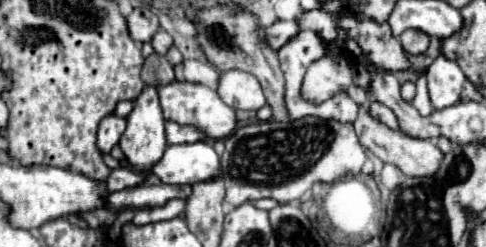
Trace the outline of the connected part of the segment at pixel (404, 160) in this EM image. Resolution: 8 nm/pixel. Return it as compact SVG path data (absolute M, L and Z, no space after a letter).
M362 105L358 119L354 121L354 129L356 135L360 139L360 143L370 149L376 157L380 157L384 163L394 163L396 167L402 169L404 175L408 177L432 177L438 173L438 167L442 163L442 151L436 147L434 141L422 141L422 139L412 139L402 131L394 131L390 127L386 127L384 123L376 121L370 117L368 109Z

